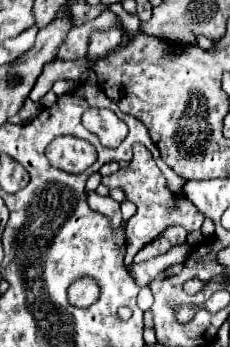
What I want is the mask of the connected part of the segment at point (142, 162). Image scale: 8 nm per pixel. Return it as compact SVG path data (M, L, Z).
M144 144L133 146L133 158L128 166L122 166L112 176L102 177L101 183L109 189L116 188L116 186L122 188L126 192L126 198L138 206L136 214L124 224L124 228L126 228L126 264L130 264L132 258L136 256L136 252L144 244L152 242L164 228L168 228L172 224L180 224L188 232L192 232L192 230L200 230L200 226L204 222L202 212L198 212L198 208L194 204L190 204L190 200L186 200L186 198L178 200L176 210L170 210L174 204L174 196L166 190L166 180L164 180L162 172L158 170L152 154L144 148Z

